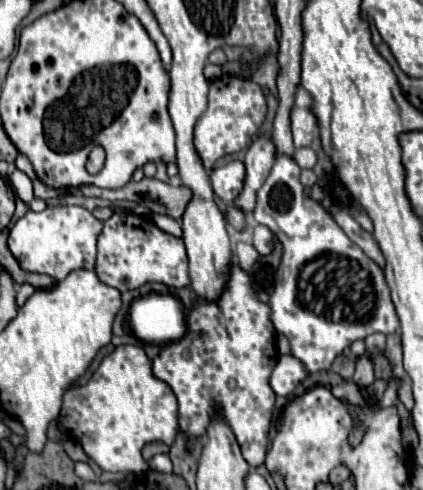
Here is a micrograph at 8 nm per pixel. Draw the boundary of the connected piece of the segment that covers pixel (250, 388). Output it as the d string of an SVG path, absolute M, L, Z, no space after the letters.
M233 266L223 296L213 304L199 300L187 316L187 326L187 334L167 344L153 360L153 374L165 380L179 400L181 430L189 438L203 436L213 410L221 408L247 464L251 464L251 468L261 466L265 462L267 434L275 406L269 376L279 356L269 306L257 300L249 276Z

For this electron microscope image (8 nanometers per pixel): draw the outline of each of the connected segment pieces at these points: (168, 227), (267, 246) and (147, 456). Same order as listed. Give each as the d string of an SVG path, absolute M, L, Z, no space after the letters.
M154 214L152 220L157 227L161 228L161 230L168 234L180 238L182 237L181 223L177 222L177 220L173 220L173 218L161 214Z
M257 226L255 228L255 236L253 236L253 246L261 256L267 256L273 252L273 234L269 228L265 226Z
M151 442L144 446L142 454L144 459L149 462L154 454L159 453L160 451L162 451L164 454L167 454L169 450L170 447L161 442Z

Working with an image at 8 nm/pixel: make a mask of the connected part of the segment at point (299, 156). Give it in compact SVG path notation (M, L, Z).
M297 148L293 158L299 164L299 168L313 168L317 164L317 154L313 152L313 148Z

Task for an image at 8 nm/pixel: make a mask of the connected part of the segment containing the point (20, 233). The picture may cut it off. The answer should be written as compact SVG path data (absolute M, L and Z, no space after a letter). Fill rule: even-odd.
M47 206L43 212L29 210L9 232L9 250L23 270L47 274L63 280L69 272L79 268L93 268L97 254L97 238L103 222L81 206Z

